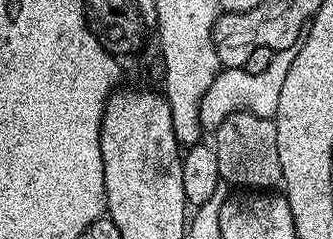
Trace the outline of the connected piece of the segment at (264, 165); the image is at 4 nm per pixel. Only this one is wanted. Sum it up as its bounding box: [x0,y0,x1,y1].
[212,111,282,189]

